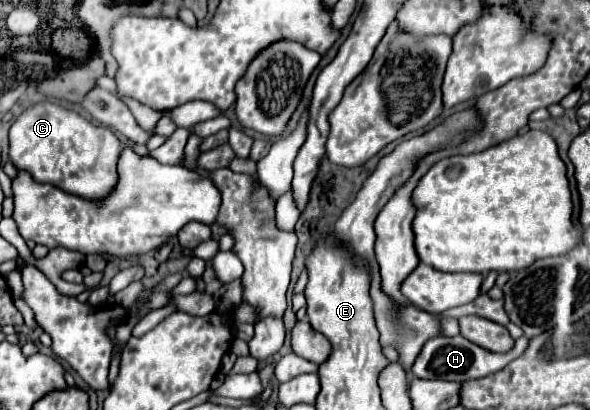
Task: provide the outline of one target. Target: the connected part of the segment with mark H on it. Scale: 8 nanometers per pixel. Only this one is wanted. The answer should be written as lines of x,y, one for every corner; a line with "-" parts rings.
454,336
454,338
432,338
424,344
420,356
416,358
414,366
412,366
412,374
416,378
422,380
454,380
454,382
468,382
468,380
476,380
488,374
494,374
498,370
502,370
508,362
512,362
514,358
521,356
522,352
528,348
526,336
516,340
516,346
512,348
512,352
508,354
496,354
496,352
488,352
480,346
476,346
474,342
462,338
462,336

